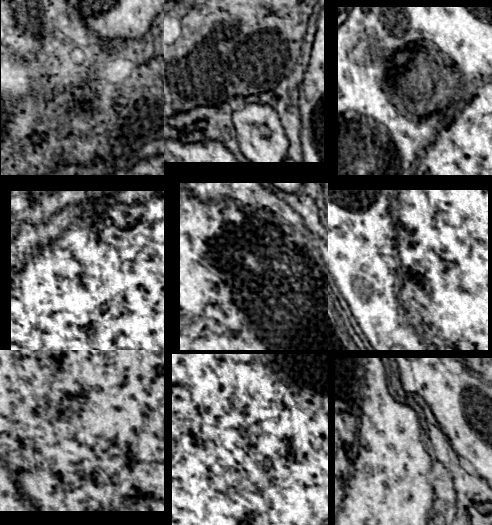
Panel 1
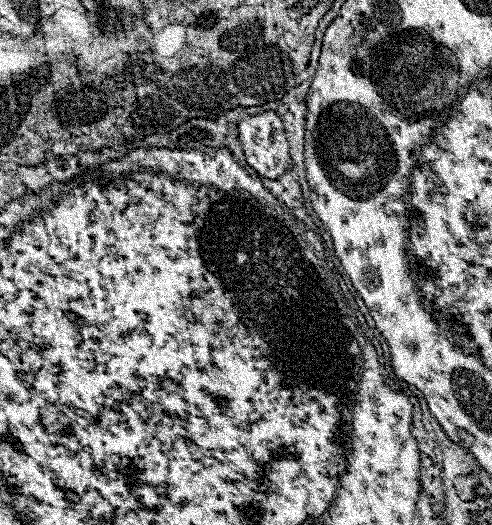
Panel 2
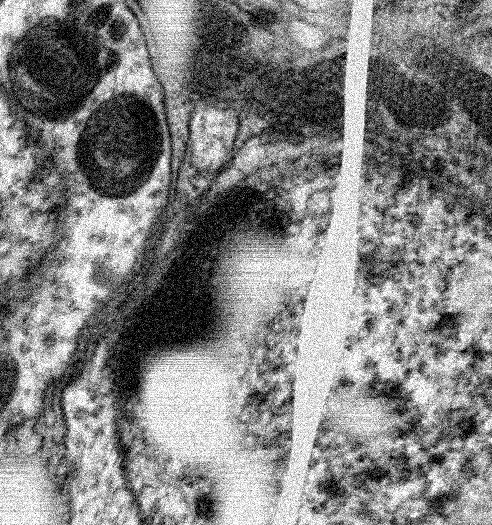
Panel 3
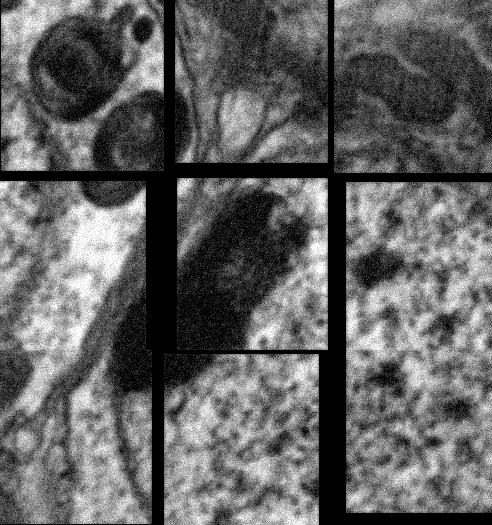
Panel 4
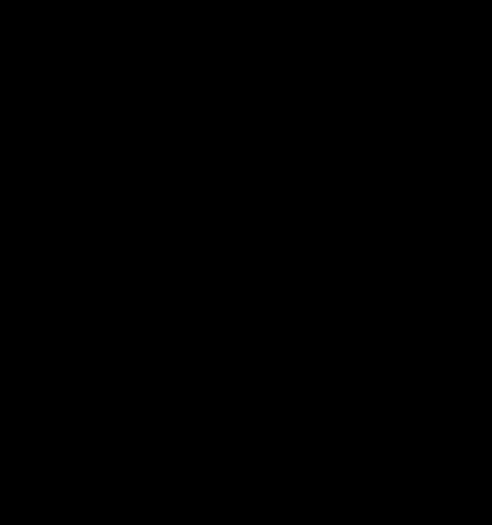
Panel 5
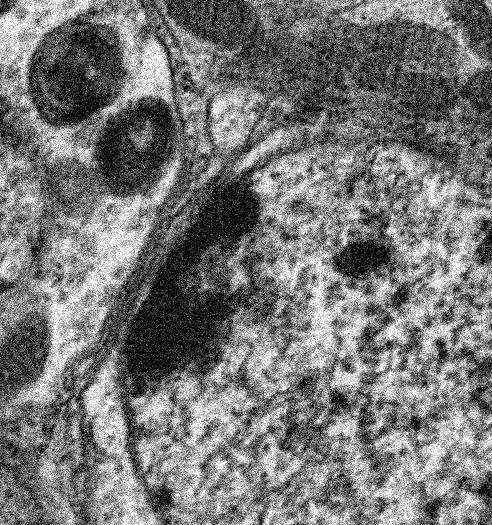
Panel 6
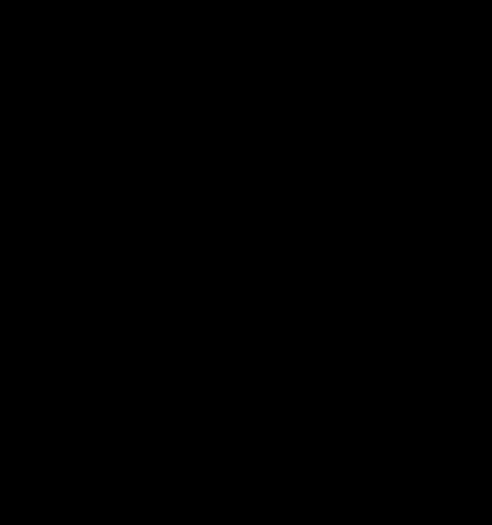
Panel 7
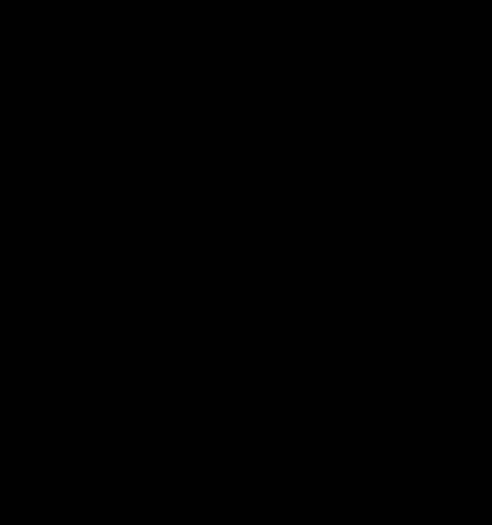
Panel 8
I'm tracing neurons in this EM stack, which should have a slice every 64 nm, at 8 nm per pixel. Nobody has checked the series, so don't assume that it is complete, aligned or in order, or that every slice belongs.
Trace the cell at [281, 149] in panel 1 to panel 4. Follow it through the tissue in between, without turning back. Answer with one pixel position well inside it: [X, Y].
[241, 113]

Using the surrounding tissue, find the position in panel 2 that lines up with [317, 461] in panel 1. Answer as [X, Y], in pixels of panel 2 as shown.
[309, 458]

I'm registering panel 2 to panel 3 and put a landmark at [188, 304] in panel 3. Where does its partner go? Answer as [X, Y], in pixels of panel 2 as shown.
[300, 305]

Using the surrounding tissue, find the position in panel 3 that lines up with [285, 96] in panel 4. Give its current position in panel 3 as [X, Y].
[258, 104]

